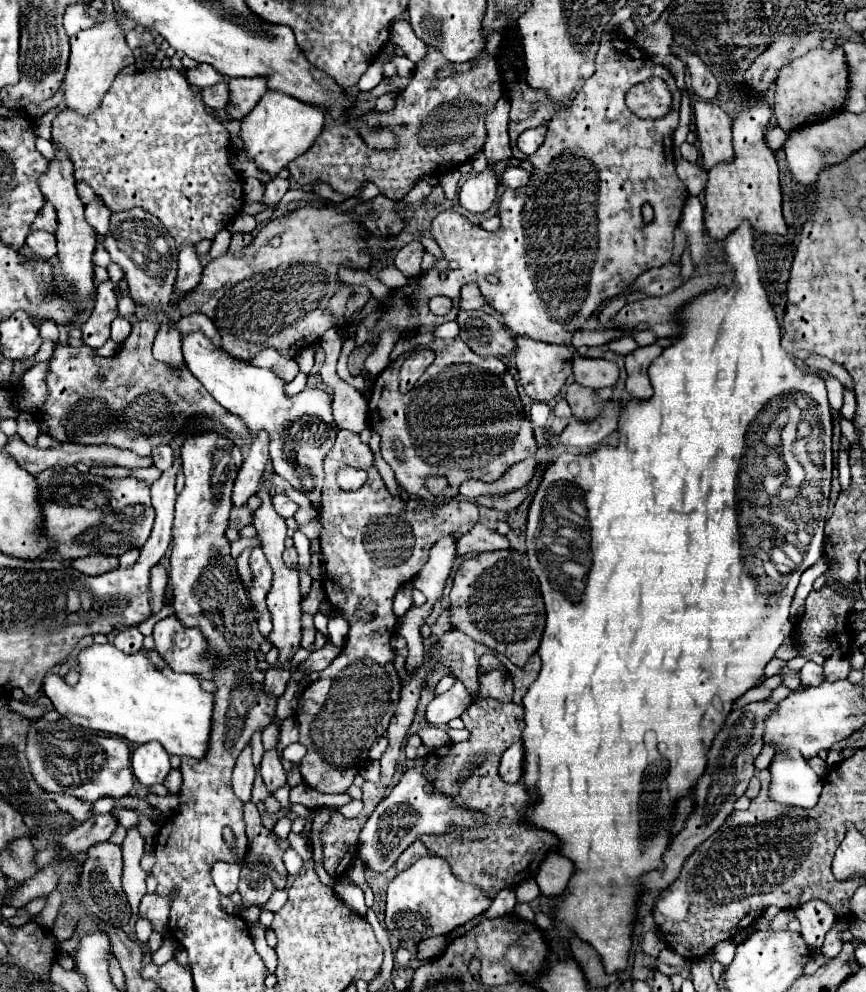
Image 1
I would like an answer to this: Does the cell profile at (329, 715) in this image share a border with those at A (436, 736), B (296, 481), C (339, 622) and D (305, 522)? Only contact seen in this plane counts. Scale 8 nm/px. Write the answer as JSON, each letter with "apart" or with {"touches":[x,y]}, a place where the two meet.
{"A":"apart","B":{"touches":[323,469]},"C":{"touches":[348,625]},"D":{"touches":[319,531]}}

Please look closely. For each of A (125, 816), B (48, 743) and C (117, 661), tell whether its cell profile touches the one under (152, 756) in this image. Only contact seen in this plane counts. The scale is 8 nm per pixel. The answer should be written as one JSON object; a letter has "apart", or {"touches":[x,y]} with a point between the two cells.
{"A":"apart","B":{"touches":[131,763]},"C":{"touches":[157,742]}}

